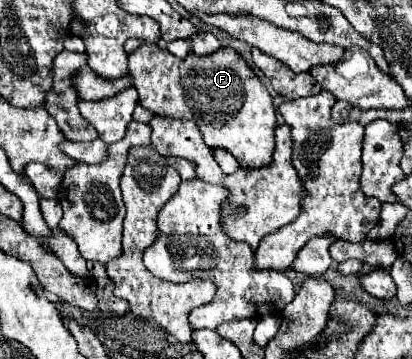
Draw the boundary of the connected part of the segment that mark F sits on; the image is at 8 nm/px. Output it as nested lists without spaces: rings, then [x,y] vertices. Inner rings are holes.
[[[149,44],[149,46],[140,46],[137,51],[129,54],[128,70],[133,76],[133,84],[139,92],[139,102],[143,108],[149,108],[157,116],[195,120],[207,146],[229,150],[243,168],[261,168],[261,166],[271,164],[273,132],[277,126],[275,116],[273,116],[273,100],[267,88],[263,86],[263,82],[255,76],[255,72],[247,66],[247,62],[233,48],[219,48],[217,52],[209,56],[197,56],[189,52],[185,60],[179,60],[167,49],[161,49],[156,44]]]

